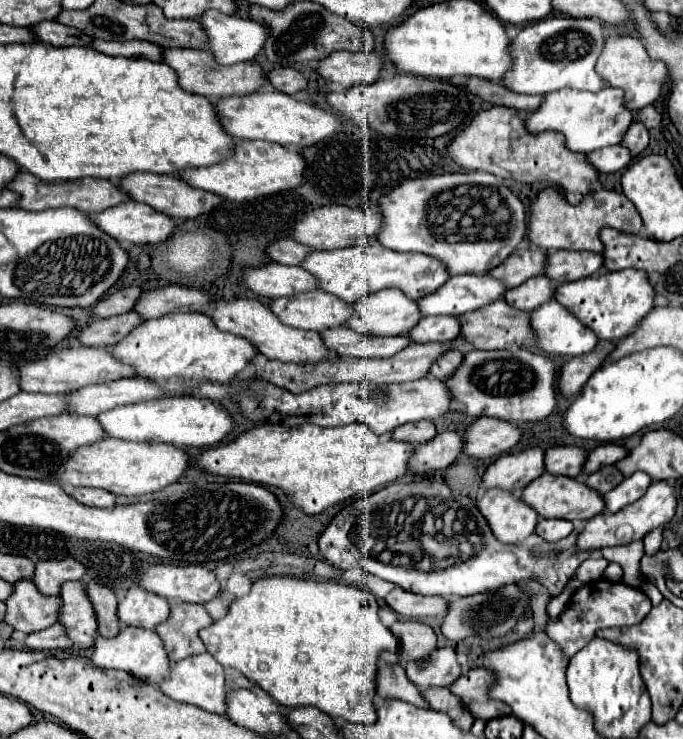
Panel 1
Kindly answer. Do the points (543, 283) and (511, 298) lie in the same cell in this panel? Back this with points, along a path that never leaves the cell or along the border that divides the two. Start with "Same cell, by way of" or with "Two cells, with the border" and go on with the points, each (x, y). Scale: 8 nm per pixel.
Same cell, by way of (531, 292), (511, 297)

